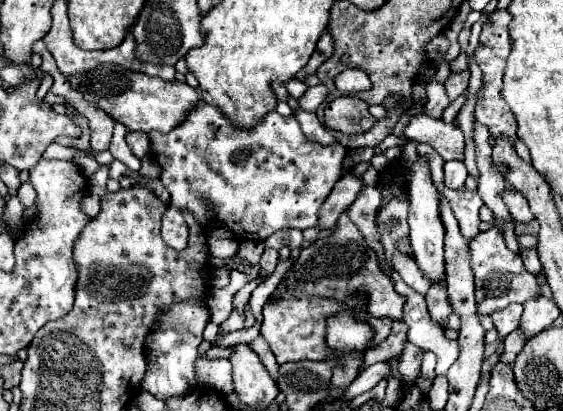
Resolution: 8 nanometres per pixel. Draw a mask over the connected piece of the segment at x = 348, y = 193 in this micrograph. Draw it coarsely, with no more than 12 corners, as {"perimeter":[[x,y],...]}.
{"perimeter":[[349,170],[319,210],[319,226],[333,228],[363,180]]}

